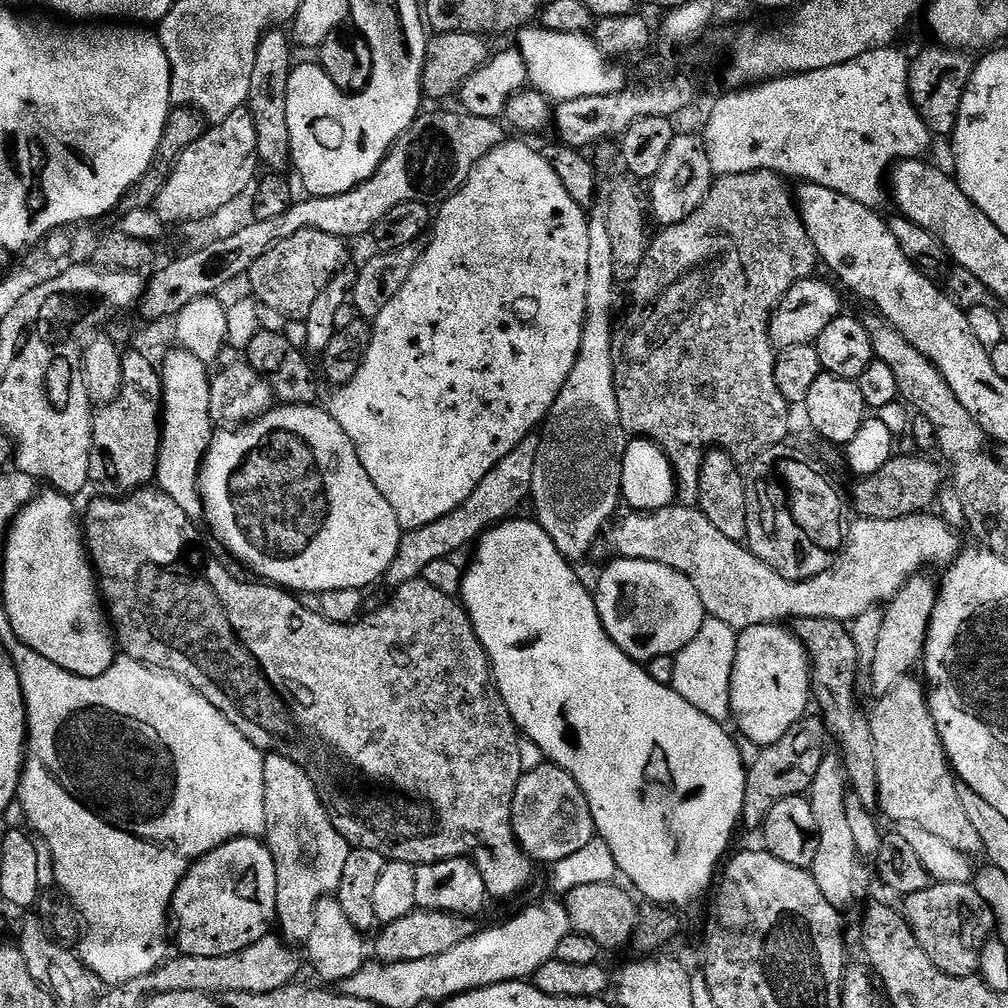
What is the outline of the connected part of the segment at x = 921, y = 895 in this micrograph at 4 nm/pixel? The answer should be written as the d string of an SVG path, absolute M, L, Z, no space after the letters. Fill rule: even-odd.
M934 882L926 890L908 896L905 901L902 912L908 927L922 934L923 943L929 953L938 958L944 973L948 976L976 976L981 971L984 945L994 932L994 917L986 901L971 883Z

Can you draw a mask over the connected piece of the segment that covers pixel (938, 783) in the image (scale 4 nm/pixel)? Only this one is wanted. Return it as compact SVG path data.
M905 678L894 690L883 693L870 715L874 758L878 778L878 808L900 826L930 830L942 842L950 842L954 850L965 854L983 853L982 838L966 816L960 801L957 777L944 753L944 744L928 709L926 688L913 678Z

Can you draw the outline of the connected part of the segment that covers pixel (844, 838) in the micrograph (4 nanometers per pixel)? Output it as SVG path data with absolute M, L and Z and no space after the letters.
M825 755L810 789L814 819L818 822L818 834L820 835L818 855L810 871L815 881L818 882L822 894L825 894L826 900L839 912L845 911L845 906L854 898L858 863L860 863L854 840L856 828L848 821L848 800L844 797L844 788L846 792L843 759L839 755Z

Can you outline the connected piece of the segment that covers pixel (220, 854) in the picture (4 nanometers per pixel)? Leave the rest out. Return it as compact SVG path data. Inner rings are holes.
M240 836L237 840L218 846L197 860L182 878L172 899L174 924L180 927L180 949L186 956L214 958L224 956L228 952L241 952L246 946L254 946L254 942L273 931L276 919L276 895L278 894L278 878L272 851L263 839L254 836Z

